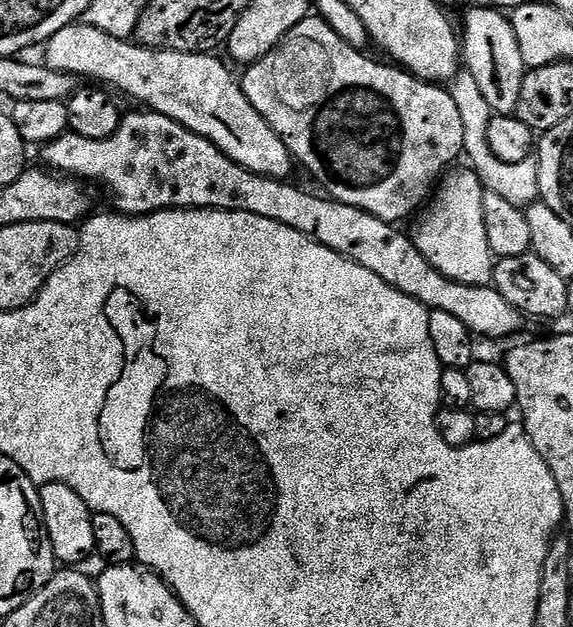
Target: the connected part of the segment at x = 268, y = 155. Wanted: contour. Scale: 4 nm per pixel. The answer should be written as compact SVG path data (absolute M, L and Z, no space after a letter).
M82 24L61 28L61 32L47 39L45 45L49 69L75 74L80 80L94 80L106 84L112 91L120 90L136 98L148 111L164 114L189 128L189 132L209 140L229 156L229 160L241 164L241 168L249 172L284 180L292 177L293 159L289 148L285 148L281 136L269 128L265 116L249 104L240 79L227 71L228 63L215 58L219 56L214 53L151 50L134 41L109 36L109 32L101 32L101 28Z

